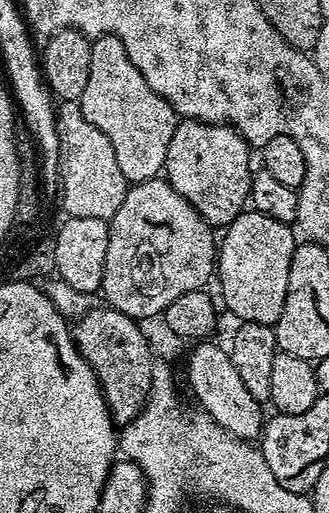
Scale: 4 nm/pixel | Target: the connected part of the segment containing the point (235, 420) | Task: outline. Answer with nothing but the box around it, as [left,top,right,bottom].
[189,340,263,440]

